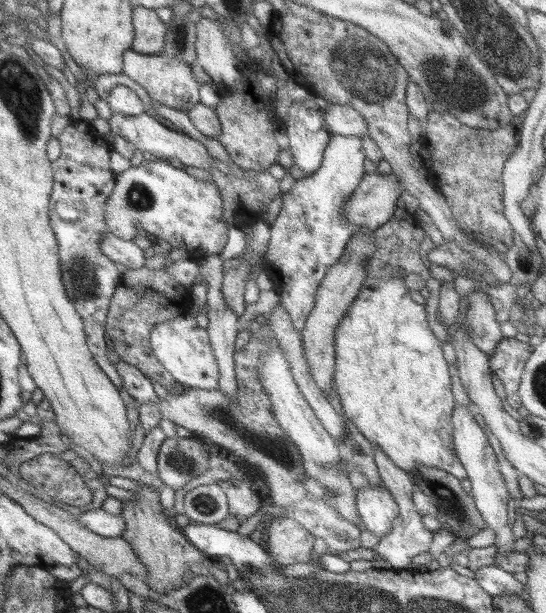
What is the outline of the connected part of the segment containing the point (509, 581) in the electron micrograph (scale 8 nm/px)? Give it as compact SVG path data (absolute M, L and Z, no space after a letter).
M494 565L482 566L473 572L473 579L488 596L516 595L525 590L525 585L520 584L512 574L504 572Z

